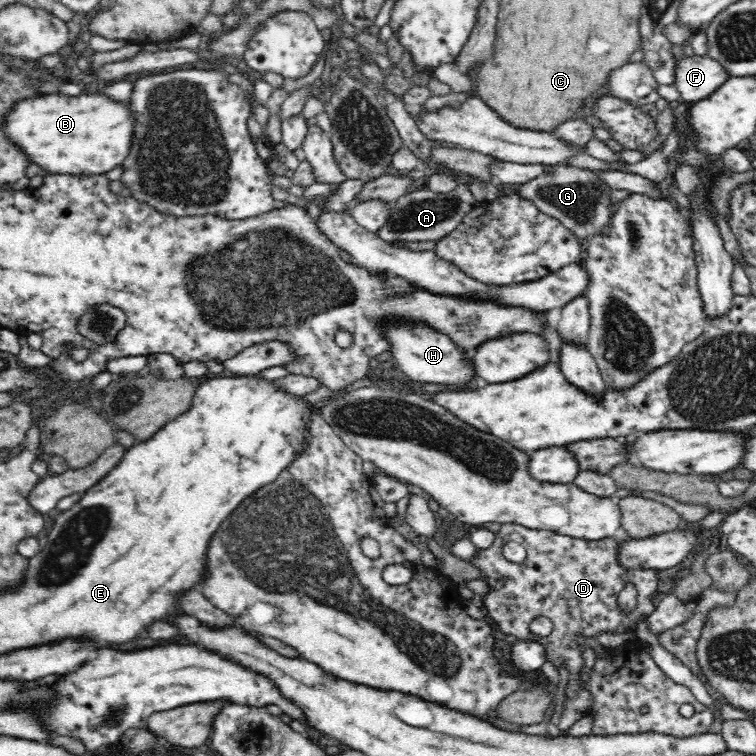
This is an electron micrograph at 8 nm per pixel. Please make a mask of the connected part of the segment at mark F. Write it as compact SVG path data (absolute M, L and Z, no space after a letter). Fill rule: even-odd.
M686 56L675 64L674 88L678 91L677 107L682 108L712 94L729 74L717 61L704 56Z

